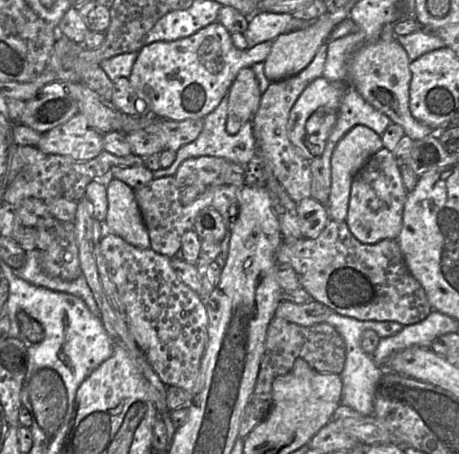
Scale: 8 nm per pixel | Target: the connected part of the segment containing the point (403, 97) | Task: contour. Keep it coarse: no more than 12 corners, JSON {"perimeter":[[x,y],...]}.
{"perimeter":[[396,40],[357,50],[348,86],[414,141],[410,60]]}

